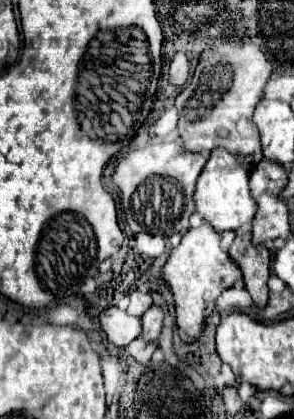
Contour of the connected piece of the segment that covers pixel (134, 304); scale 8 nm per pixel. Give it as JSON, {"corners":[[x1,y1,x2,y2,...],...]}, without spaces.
{"corners":[[135,290,131,294,131,304,129,304,129,314,133,316,143,316,145,310,151,306,153,298,149,292,141,292,141,290]]}

